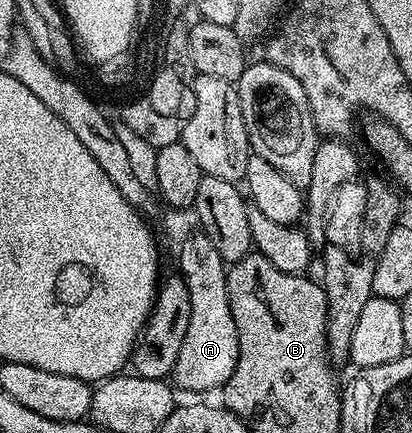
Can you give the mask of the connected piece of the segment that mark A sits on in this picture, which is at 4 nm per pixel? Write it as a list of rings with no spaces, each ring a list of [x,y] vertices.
[[[193,233],[179,244],[179,274],[188,280],[190,289],[190,326],[186,341],[178,352],[171,378],[184,391],[212,391],[223,388],[234,373],[238,361],[238,329],[234,329],[234,313],[230,313],[228,296],[228,267],[224,258],[214,249],[214,241],[203,233]]]

